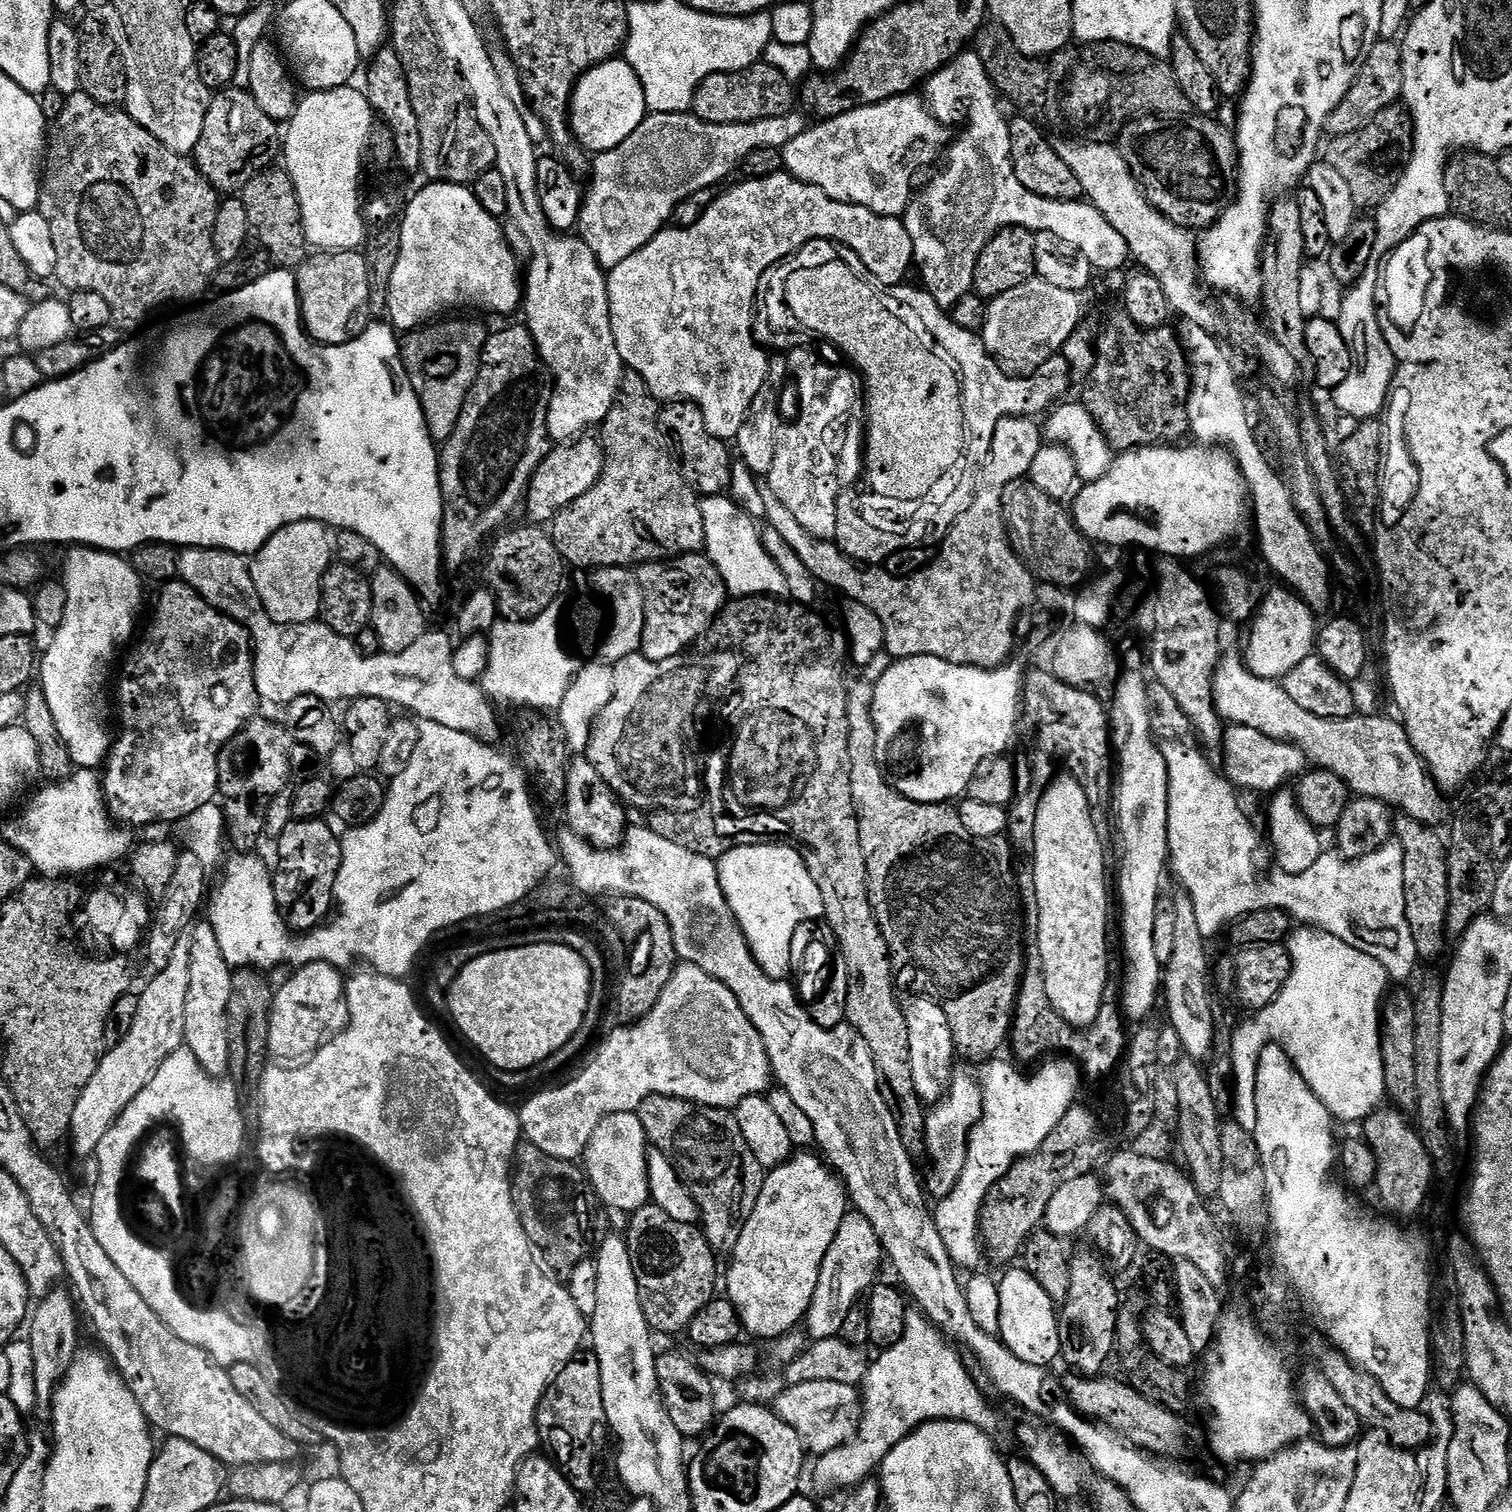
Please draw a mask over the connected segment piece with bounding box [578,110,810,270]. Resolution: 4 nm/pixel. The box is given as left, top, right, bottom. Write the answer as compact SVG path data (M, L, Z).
M797 110L789 112L786 116L779 116L778 118L766 118L765 120L755 120L753 124L715 124L709 120L703 120L701 116L693 114L691 111L687 112L652 112L644 120L642 126L635 132L626 142L622 142L622 146L618 146L609 152L599 153L595 157L596 166L594 168L594 178L592 185L587 185L584 203L582 205L580 218L578 221L579 235L586 242L586 246L590 246L590 250L596 255L596 261L599 262L600 267L605 270L616 268L622 262L626 262L626 258L630 258L638 250L645 248L649 242L654 239L659 232L663 232L665 228L669 227L670 221L675 217L677 208L684 200L688 200L694 194L699 192L708 192L712 190L715 184L720 184L732 171L739 169L744 161L748 159L749 154L759 148L779 148L784 149L790 142L794 142L794 138L798 138L798 134L802 134L808 127L810 127L810 120L802 114L803 111Z

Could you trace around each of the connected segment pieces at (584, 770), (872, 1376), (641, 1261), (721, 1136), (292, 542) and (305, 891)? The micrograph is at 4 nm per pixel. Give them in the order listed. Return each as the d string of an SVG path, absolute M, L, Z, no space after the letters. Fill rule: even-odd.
M575 755L568 765L564 806L566 806L571 831L578 833L596 848L611 851L624 843L628 822L626 822L625 805L617 796L613 785L609 785L606 780L607 777L589 762L587 755Z
M917 1314L909 1315L908 1321L906 1322L906 1330L902 1334L902 1338L897 1342L893 1348L883 1349L879 1353L880 1357L873 1359L868 1365L868 1373L866 1378L862 1382L862 1415L860 1417L860 1428L856 1431L856 1437L849 1442L849 1444L843 1444L838 1446L838 1450L830 1450L825 1456L819 1457L815 1461L816 1463L816 1476L825 1484L828 1488L847 1488L852 1490L857 1485L864 1483L879 1469L880 1463L886 1458L886 1454L890 1450L894 1450L894 1446L898 1446L898 1442L902 1442L902 1438L906 1438L914 1429L920 1427L922 1424L927 1424L930 1420L964 1420L967 1424L973 1424L983 1430L983 1432L992 1434L995 1433L996 1428L996 1412L991 1408L990 1405L984 1401L984 1396L980 1393L978 1385L972 1381L972 1376L968 1373L968 1368L964 1365L964 1360L951 1348L953 1345L946 1339L945 1333L936 1327L929 1319L923 1315Z
M654 1202L631 1213L632 1229L626 1232L628 1248L636 1264L640 1301L648 1324L657 1333L680 1332L717 1295L716 1256L712 1244L696 1224L674 1222Z
M651 1096L638 1109L638 1124L643 1135L645 1132L656 1143L655 1147L671 1160L681 1177L695 1185L695 1195L703 1211L704 1208L708 1211L708 1224L714 1231L720 1232L727 1226L728 1216L719 1212L720 1204L708 1188L724 1188L735 1176L737 1225L742 1226L752 1217L760 1190L764 1187L766 1169L754 1158L735 1115L729 1109L699 1108L689 1100Z
M303 520L278 530L251 557L254 586L269 618L279 624L310 624L321 615L320 583L337 559L337 539L328 525Z
M324 818L293 819L278 841L281 872L280 876L278 872L274 880L276 899L286 913L287 923L304 934L325 923L329 915L328 907L333 907L334 904L334 889L340 878L340 868L344 864L341 837L336 837L335 830L328 822Z

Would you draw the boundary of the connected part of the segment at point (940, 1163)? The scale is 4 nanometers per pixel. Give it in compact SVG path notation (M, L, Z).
M955 1087L951 1094L941 1100L941 1102L931 1109L926 1116L925 1135L926 1146L929 1155L932 1154L932 1188L930 1184L930 1192L936 1195L936 1198L943 1198L951 1195L956 1190L956 1184L964 1177L966 1169L969 1167L967 1162L968 1143L971 1140L971 1132L978 1126L980 1120L983 1119L984 1097L974 1087L958 1088Z

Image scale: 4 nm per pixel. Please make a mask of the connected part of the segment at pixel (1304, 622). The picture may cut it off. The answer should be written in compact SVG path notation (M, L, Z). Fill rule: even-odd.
M1279 587L1261 599L1251 625L1252 637L1248 640L1248 656L1246 655L1246 663L1252 673L1264 680L1277 682L1283 681L1306 657L1313 655L1318 639L1317 617L1313 609L1295 591Z

